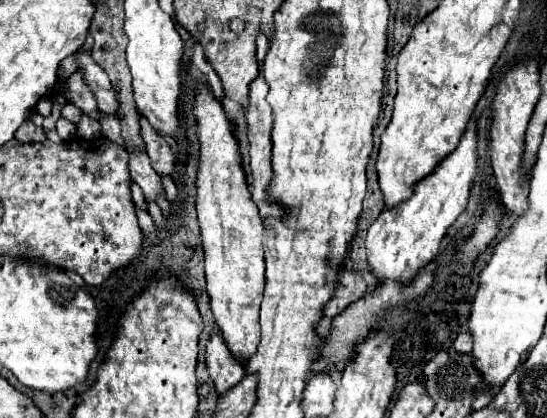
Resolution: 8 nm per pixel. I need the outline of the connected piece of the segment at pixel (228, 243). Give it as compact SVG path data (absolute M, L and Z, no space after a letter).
M204 85L196 87L194 115L200 137L200 169L198 169L198 221L202 231L202 247L206 257L206 283L214 319L220 327L226 347L238 361L248 361L260 341L260 303L264 293L264 221L246 185L238 141L232 135L230 121L220 101Z

